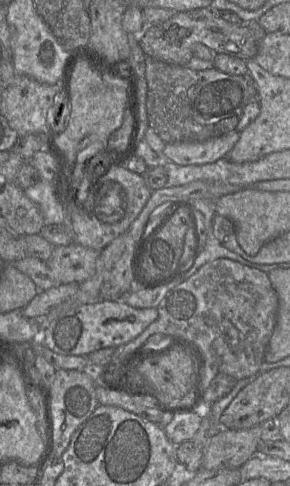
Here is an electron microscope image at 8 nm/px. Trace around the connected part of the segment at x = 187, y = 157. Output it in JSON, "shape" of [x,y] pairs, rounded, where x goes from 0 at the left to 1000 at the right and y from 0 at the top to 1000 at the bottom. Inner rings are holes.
{"shape":[[[810,267],[700,292],[579,294],[562,313],[586,331],[621,342],[721,337],[783,323],[824,282],[828,274]]]}

